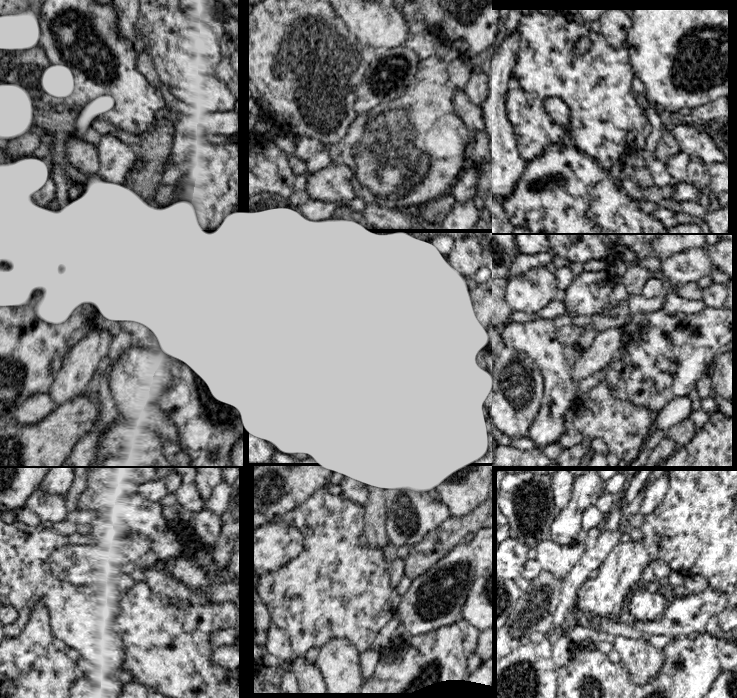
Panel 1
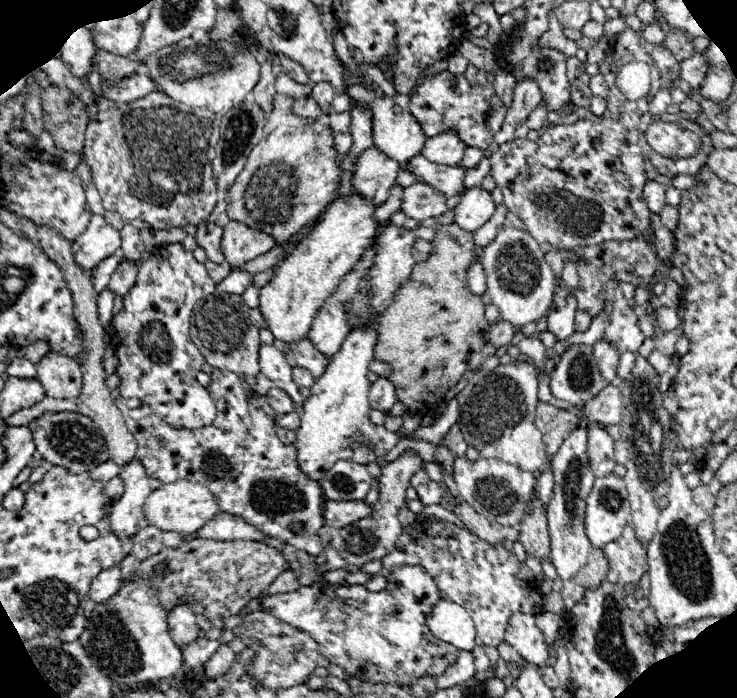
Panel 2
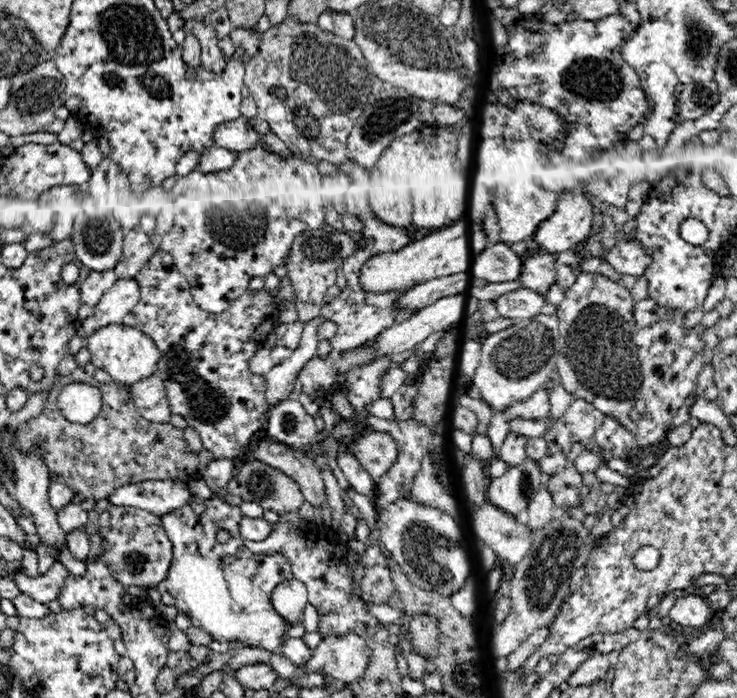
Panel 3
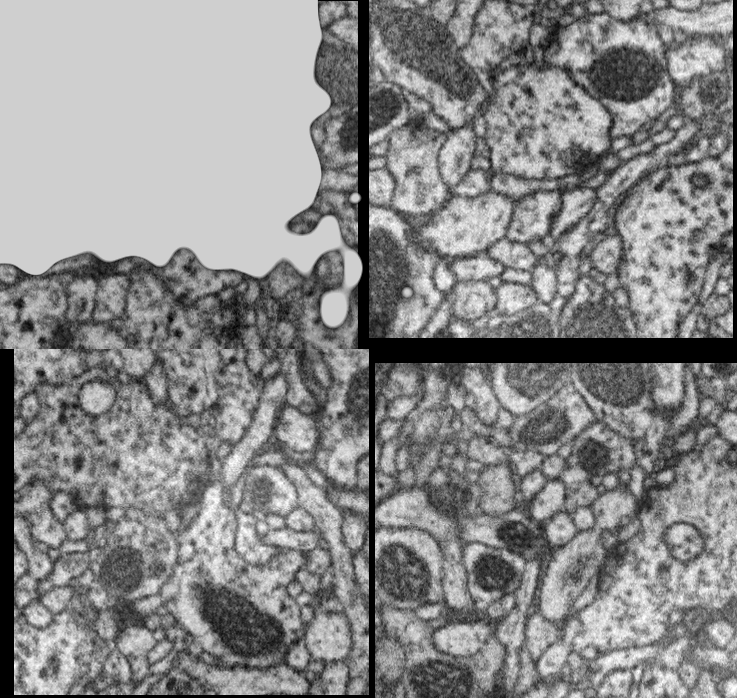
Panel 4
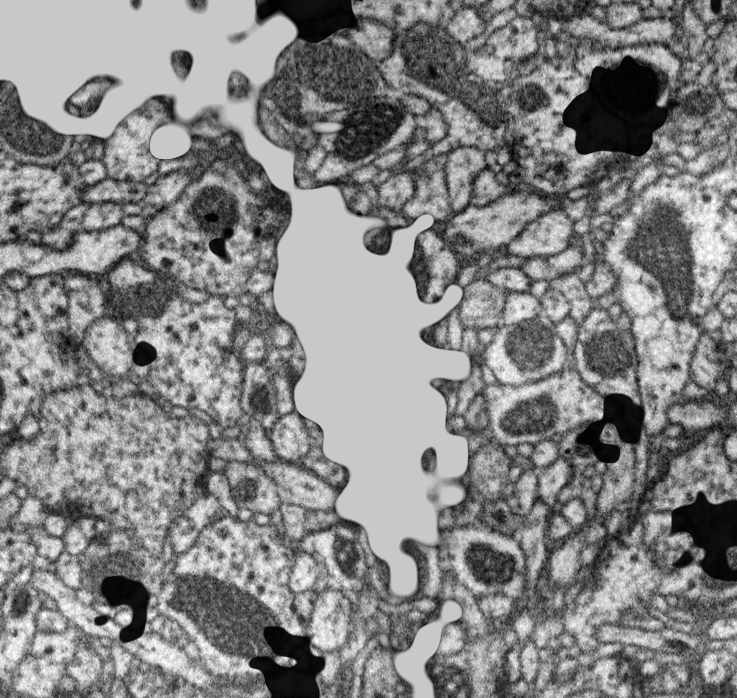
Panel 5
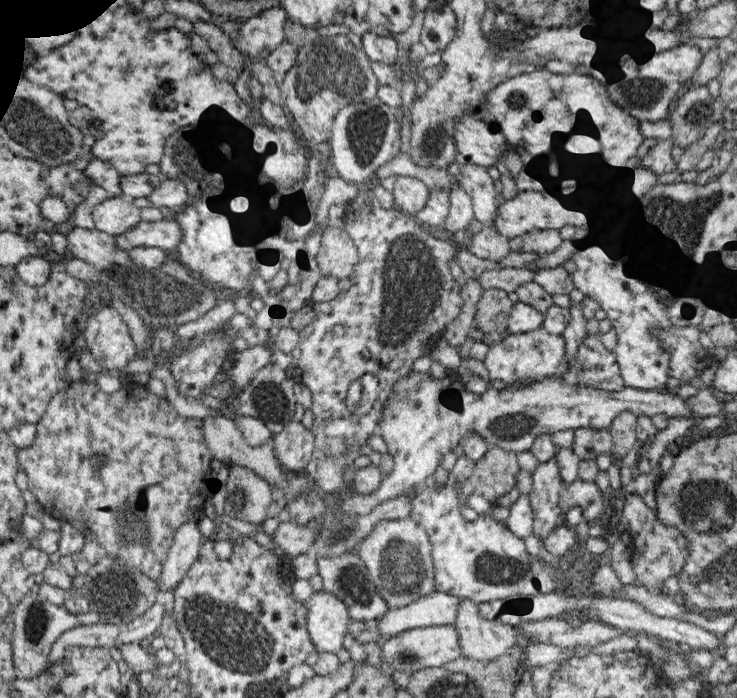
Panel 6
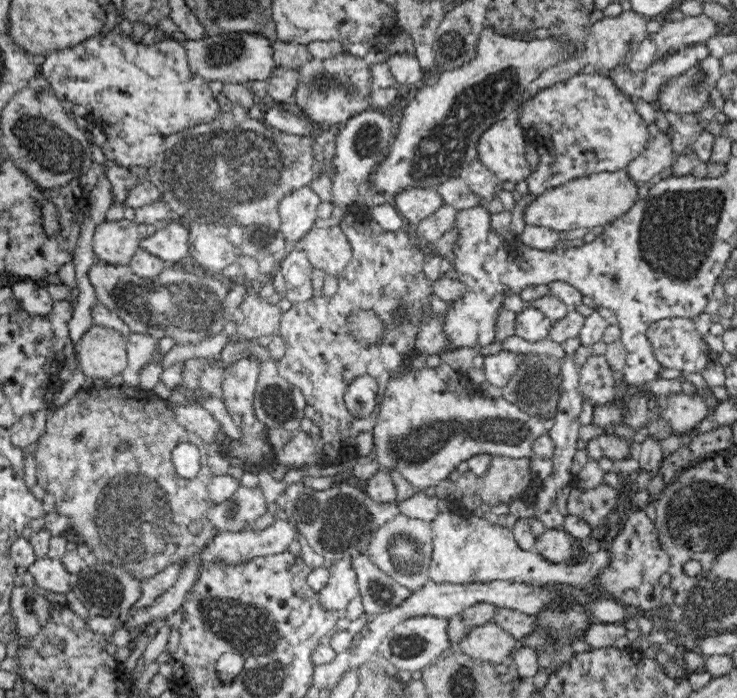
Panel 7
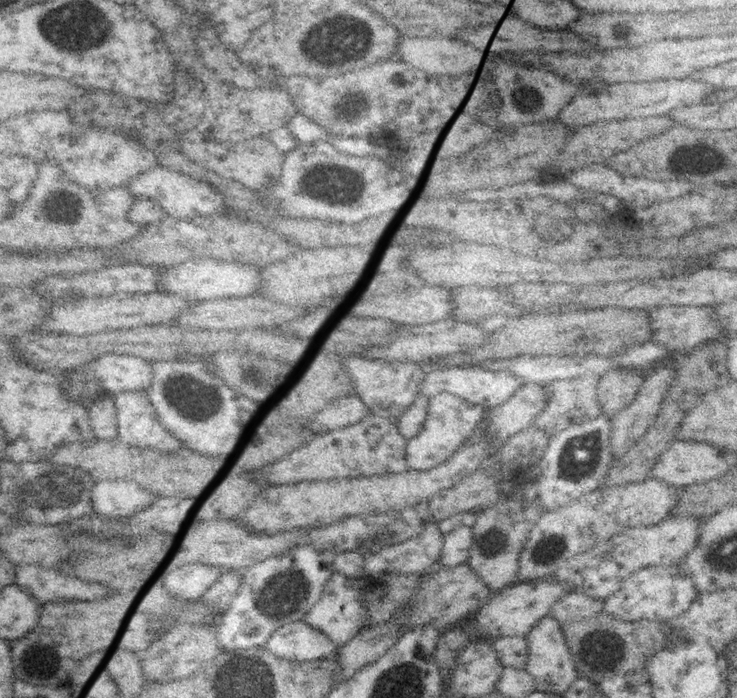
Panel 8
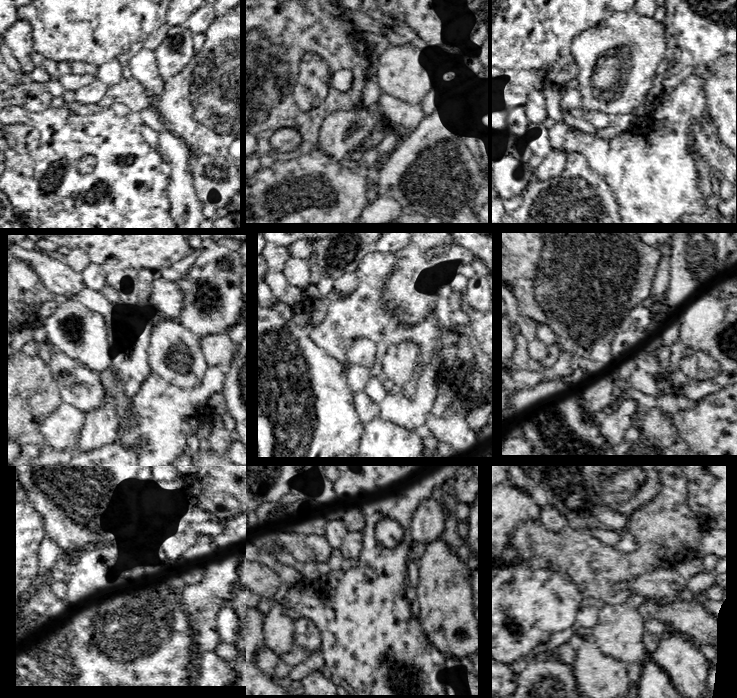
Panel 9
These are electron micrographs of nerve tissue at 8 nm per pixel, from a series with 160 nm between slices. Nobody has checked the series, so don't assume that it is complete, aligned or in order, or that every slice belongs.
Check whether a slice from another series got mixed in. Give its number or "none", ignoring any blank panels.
8

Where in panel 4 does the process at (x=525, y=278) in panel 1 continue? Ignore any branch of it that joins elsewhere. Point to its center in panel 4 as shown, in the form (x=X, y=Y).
(x=511, y=298)

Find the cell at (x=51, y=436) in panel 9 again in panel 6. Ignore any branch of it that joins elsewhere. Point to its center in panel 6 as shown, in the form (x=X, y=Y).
(x=480, y=640)

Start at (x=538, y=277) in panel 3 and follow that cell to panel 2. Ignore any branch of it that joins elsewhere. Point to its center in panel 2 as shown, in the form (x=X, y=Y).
(x=448, y=179)

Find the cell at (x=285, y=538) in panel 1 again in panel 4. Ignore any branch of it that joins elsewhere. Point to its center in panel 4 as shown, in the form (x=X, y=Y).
(x=239, y=612)

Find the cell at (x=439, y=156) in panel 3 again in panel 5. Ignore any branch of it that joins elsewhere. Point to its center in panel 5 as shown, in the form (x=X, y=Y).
(x=430, y=205)

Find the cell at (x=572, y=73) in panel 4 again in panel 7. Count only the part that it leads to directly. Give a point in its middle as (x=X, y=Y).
(x=645, y=85)

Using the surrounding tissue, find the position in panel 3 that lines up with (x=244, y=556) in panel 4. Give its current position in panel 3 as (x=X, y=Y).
(x=251, y=551)

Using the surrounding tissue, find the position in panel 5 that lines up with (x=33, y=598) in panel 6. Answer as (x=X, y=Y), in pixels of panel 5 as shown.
(x=26, y=587)

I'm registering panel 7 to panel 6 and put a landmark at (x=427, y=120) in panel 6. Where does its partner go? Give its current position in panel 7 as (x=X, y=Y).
(x=435, y=123)

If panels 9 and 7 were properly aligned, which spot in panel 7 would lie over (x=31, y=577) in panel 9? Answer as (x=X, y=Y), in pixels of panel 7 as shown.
(x=642, y=650)

